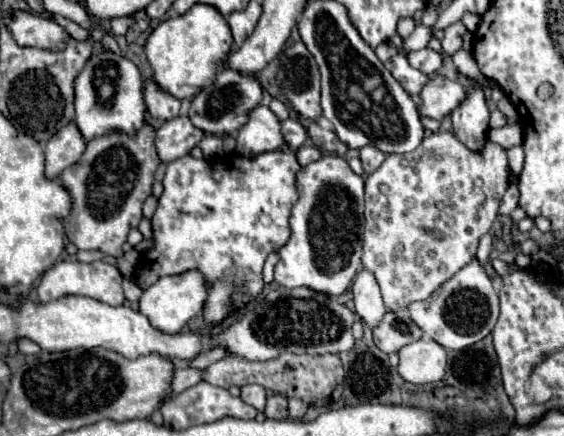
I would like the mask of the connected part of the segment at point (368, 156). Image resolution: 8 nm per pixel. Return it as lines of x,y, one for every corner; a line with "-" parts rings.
366,146
360,150
360,160
362,160
362,166
364,166
364,172
374,172
382,162
384,162
386,154
384,152
378,152
378,148
374,146

